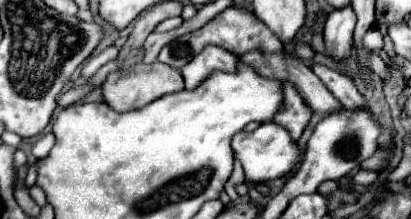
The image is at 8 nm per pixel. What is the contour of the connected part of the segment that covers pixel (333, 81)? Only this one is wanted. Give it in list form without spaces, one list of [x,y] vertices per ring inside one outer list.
[[[311,64],[311,70],[323,80],[323,84],[331,90],[331,94],[345,106],[345,108],[359,108],[365,104],[365,98],[357,92],[355,84],[349,80],[349,76],[339,74],[323,64]]]

